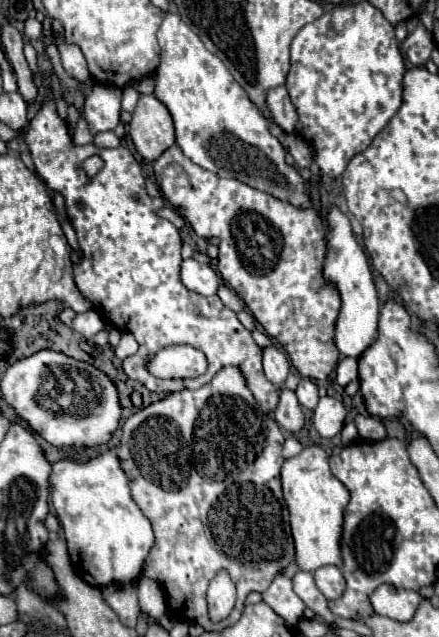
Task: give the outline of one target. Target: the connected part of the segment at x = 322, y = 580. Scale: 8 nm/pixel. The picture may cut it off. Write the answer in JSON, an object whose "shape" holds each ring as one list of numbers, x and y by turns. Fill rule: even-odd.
{"shape":[[325,565,325,567,315,569,313,577,315,577,315,583,317,583,319,591,327,599,337,599,345,591,345,579,341,575,341,569,335,567,335,565]]}

